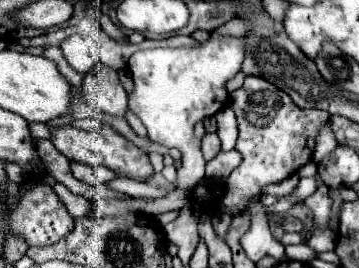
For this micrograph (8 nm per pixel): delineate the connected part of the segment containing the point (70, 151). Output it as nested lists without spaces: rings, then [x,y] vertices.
[[[102,122],[98,132],[86,132],[74,126],[60,126],[52,128],[52,144],[70,160],[78,164],[88,166],[106,166],[112,172],[118,172],[126,178],[134,178],[138,182],[150,182],[154,176],[154,168],[148,160],[148,154],[144,154],[140,148],[136,148],[130,140],[126,140],[122,134],[118,134],[114,128],[110,128],[106,122]]]

